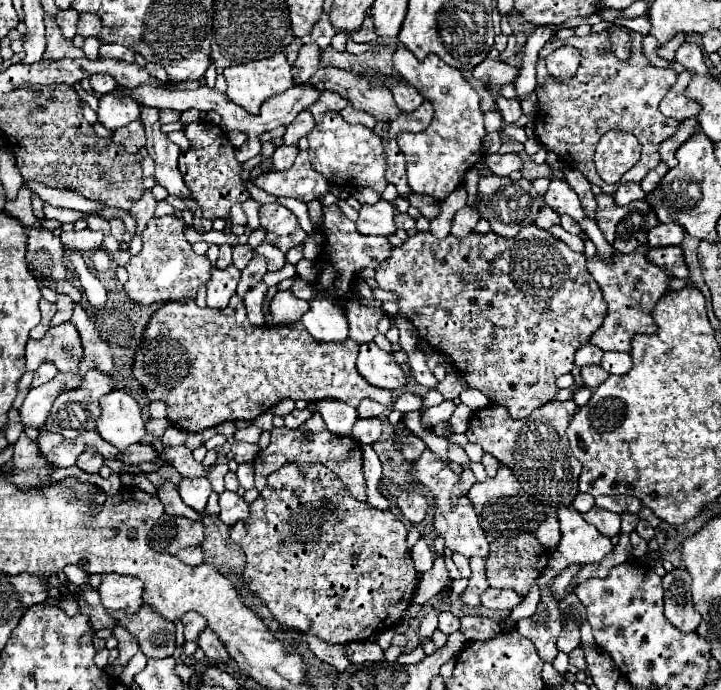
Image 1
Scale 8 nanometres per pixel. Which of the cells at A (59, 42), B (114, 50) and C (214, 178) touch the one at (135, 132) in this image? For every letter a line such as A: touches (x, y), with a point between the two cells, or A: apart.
A: apart
B: apart
C: apart

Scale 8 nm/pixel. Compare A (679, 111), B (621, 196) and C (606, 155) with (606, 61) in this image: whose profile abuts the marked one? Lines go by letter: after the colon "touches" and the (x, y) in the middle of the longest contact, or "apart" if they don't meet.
A: touches (662, 99)
B: touches (624, 183)
C: touches (598, 142)

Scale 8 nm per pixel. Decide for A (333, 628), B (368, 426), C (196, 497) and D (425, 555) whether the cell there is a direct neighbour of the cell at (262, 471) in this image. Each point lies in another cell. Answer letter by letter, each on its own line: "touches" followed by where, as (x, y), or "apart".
A: touches (315, 463)
B: touches (355, 441)
C: apart
D: apart

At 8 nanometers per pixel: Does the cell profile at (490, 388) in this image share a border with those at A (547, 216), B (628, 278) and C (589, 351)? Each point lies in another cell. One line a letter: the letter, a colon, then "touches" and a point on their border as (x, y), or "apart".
A: touches (541, 227)
B: touches (602, 297)
C: touches (576, 351)

